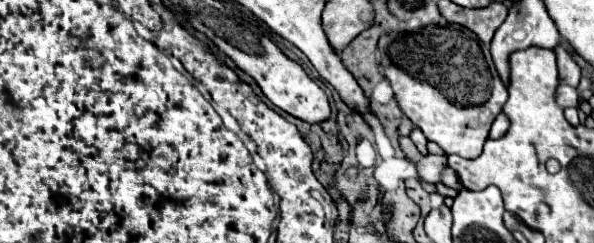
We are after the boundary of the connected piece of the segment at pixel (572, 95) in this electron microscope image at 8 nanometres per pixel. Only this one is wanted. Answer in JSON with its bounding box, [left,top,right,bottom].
[556,83,578,109]

